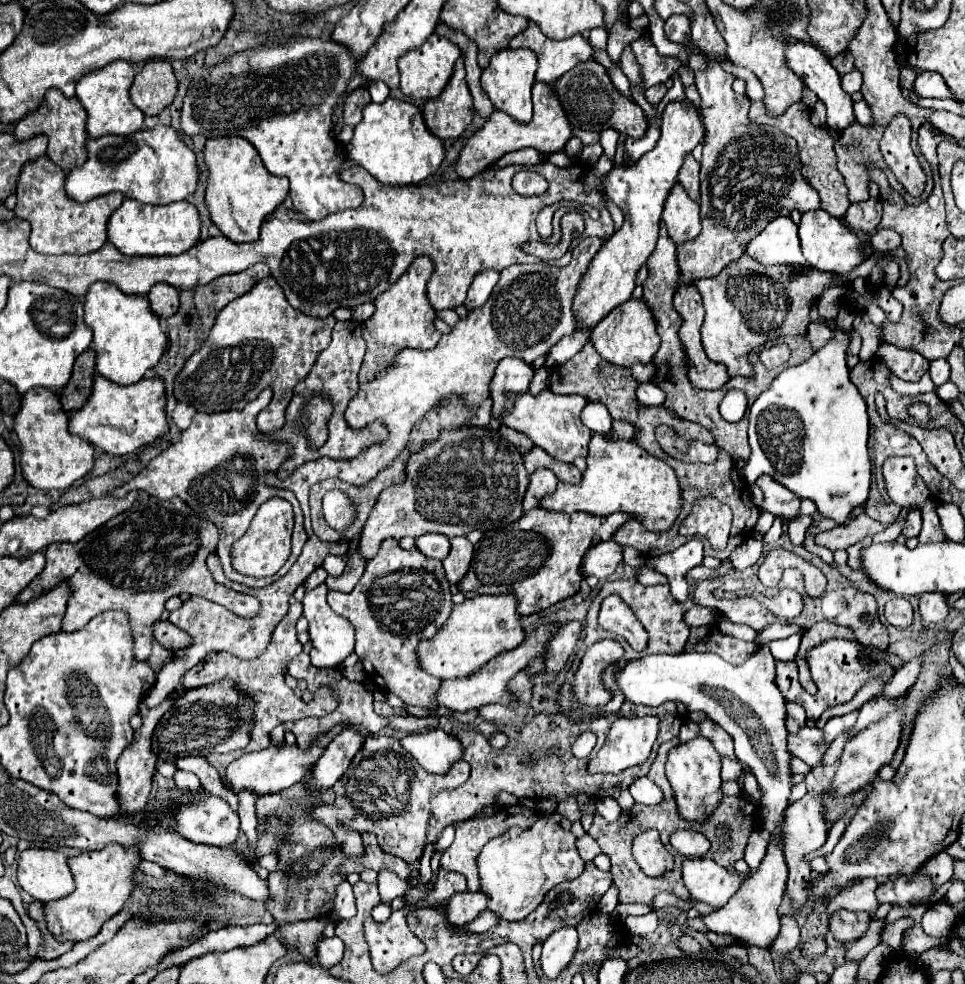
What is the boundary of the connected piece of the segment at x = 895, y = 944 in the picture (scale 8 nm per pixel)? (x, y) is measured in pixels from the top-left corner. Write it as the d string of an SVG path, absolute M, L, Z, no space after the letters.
M897 918L893 924L889 924L889 926L885 928L881 940L887 942L889 948L897 950L897 948L899 948L899 942L901 942L901 938L903 938L903 932L909 930L909 928L913 928L913 924L915 924L913 918Z

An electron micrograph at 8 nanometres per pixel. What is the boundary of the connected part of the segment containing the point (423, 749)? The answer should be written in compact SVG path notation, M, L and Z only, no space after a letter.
M441 728L429 732L407 734L401 746L431 774L447 774L449 768L461 760L461 744Z

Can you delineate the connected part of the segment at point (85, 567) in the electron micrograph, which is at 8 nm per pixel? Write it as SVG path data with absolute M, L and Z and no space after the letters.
M141 494L129 510L111 518L83 540L75 544L47 546L43 572L23 590L21 596L15 598L15 602L29 602L65 580L71 598L67 602L61 632L81 630L95 614L121 610L129 616L129 624L133 626L133 656L143 662L151 654L153 624L159 620L165 602L171 596L181 592L203 596L241 618L251 618L261 608L257 598L233 592L227 586L213 582L205 558L215 552L217 540L217 528L199 518L183 500L173 498L163 502Z

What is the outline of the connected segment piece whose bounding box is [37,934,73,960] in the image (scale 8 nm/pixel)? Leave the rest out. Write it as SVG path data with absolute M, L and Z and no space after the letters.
M43 934L43 950L37 954L37 958L41 960L55 960L59 958L61 954L69 952L73 948L73 942L57 942L57 940L51 940L49 934Z

